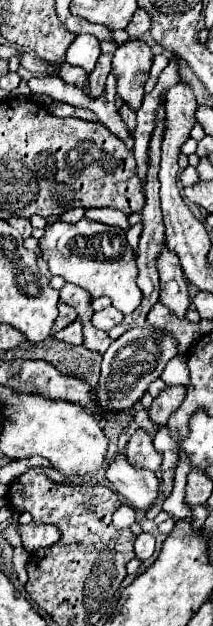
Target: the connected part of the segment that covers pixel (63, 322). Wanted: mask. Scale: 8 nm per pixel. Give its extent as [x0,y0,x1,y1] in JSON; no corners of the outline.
[52,302,78,334]

